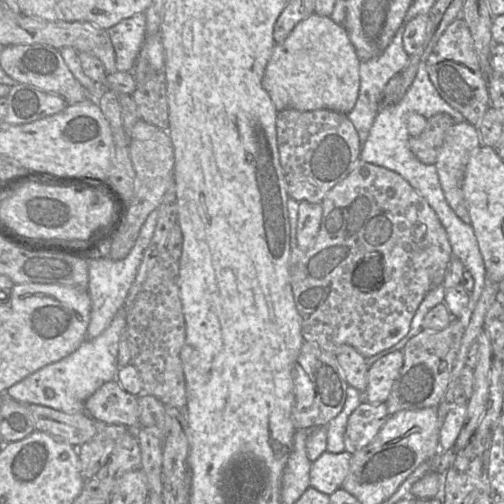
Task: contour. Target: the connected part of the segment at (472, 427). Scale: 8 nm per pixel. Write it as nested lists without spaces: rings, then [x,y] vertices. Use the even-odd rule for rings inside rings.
[[[483,329],[477,339],[478,359],[474,370],[473,392],[467,401],[467,413],[454,444],[455,452],[463,450],[475,433],[484,414],[489,392],[489,371],[493,360],[491,343]]]

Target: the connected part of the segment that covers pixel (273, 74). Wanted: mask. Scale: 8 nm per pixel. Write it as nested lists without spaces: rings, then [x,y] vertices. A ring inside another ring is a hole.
[[[313,13],[299,22],[282,43],[275,45],[262,86],[277,112],[327,109],[348,114],[358,98],[359,68],[360,60],[344,26]]]

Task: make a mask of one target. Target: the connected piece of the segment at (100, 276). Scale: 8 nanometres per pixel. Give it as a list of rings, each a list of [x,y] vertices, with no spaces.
[[[158,208],[153,210],[140,229],[138,238],[129,252],[122,260],[114,261],[110,258],[91,259],[88,261],[88,288],[91,299],[90,321],[87,328],[86,340],[93,340],[99,336],[111,323],[117,311],[123,306],[128,291],[133,284],[143,255],[147,249],[158,220]]]

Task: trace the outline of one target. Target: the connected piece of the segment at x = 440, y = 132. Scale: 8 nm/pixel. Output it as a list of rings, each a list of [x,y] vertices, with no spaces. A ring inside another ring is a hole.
[[[445,113],[428,118],[422,133],[409,138],[411,152],[423,164],[435,164],[447,131],[454,123],[452,117]]]

